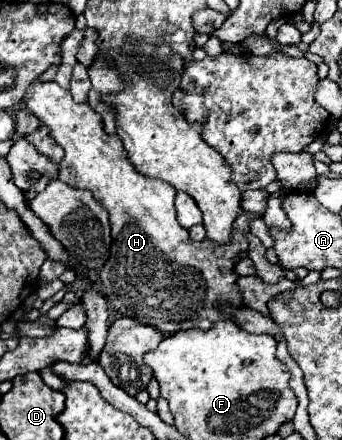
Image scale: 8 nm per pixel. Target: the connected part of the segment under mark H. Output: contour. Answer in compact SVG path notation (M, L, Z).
M37 78L27 88L19 108L33 114L35 118L39 118L39 122L49 128L49 136L53 136L53 140L65 150L59 178L73 188L91 190L93 196L109 212L113 244L111 244L111 258L105 262L105 266L101 270L101 282L103 282L105 296L115 306L115 310L127 318L139 320L141 324L153 326L167 336L175 334L179 330L195 328L195 326L207 330L209 326L213 326L213 322L229 320L229 316L219 312L217 308L221 302L233 302L237 306L241 304L241 294L237 292L239 276L233 272L235 254L241 250L247 250L247 244L249 244L247 232L251 230L249 224L251 224L251 220L257 218L257 214L247 212L247 210L241 212L241 216L235 220L237 228L233 230L233 244L225 244L225 246L195 244L189 238L189 232L185 228L181 228L175 218L175 206L173 206L175 188L165 182L149 180L147 176L137 174L137 170L127 162L127 152L121 144L121 138L105 134L101 118L87 102L77 104L69 90L61 88L55 82L41 82Z

